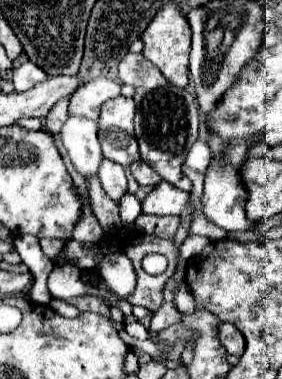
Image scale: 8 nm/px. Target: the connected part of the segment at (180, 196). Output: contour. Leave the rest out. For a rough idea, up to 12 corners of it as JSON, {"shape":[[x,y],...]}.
{"shape":[[162,181],[142,201],[142,213],[180,215],[188,191]]}

